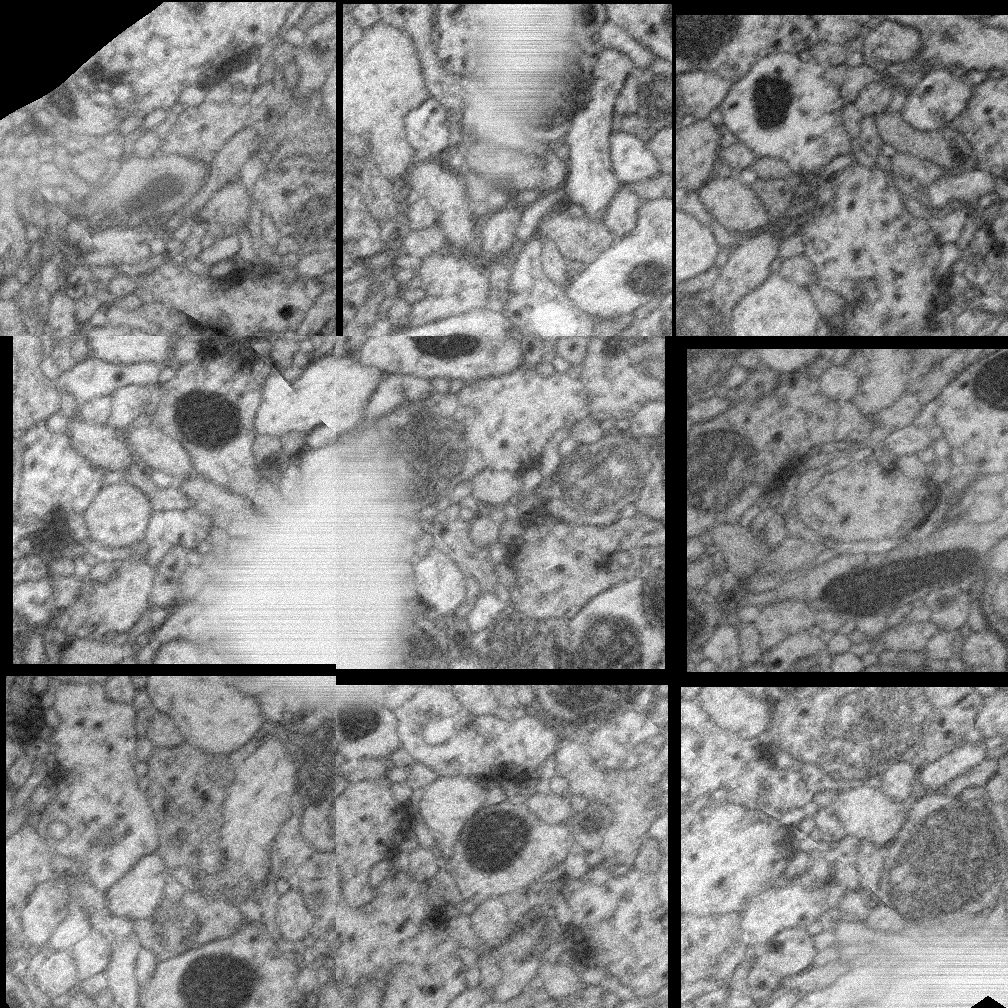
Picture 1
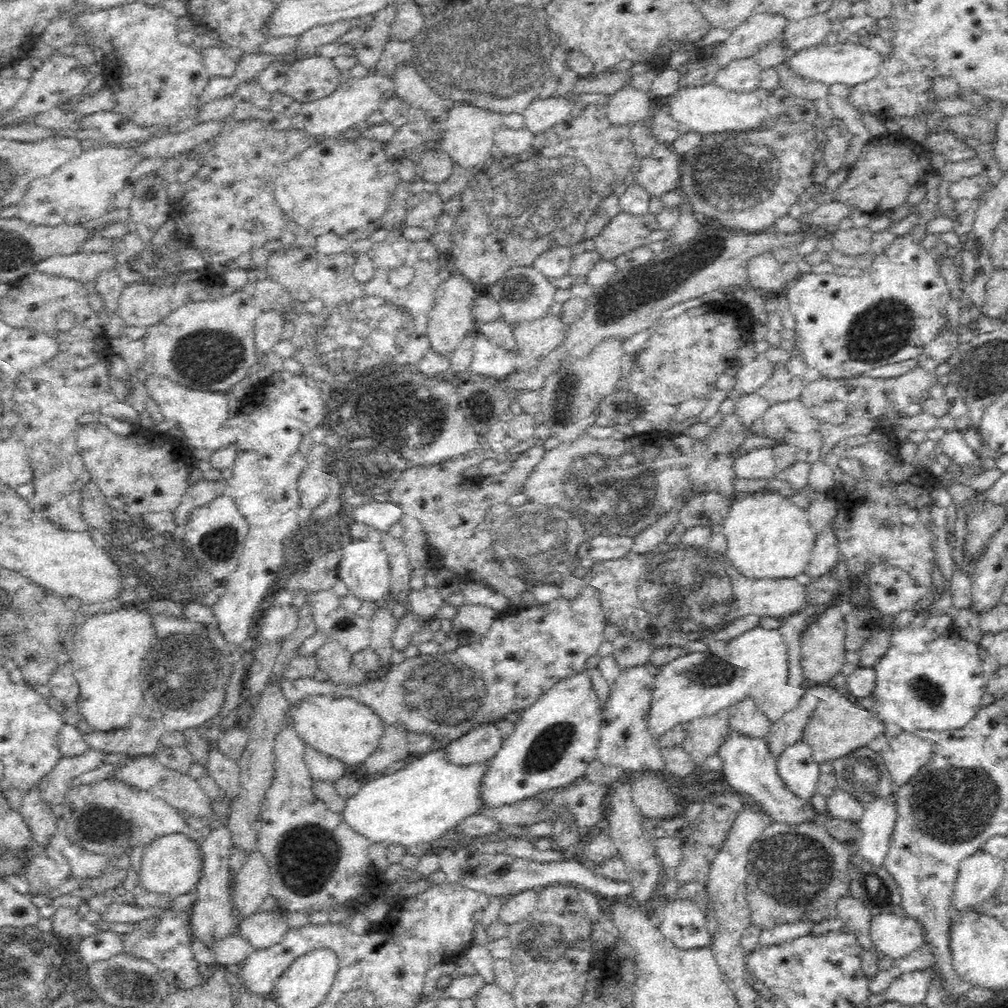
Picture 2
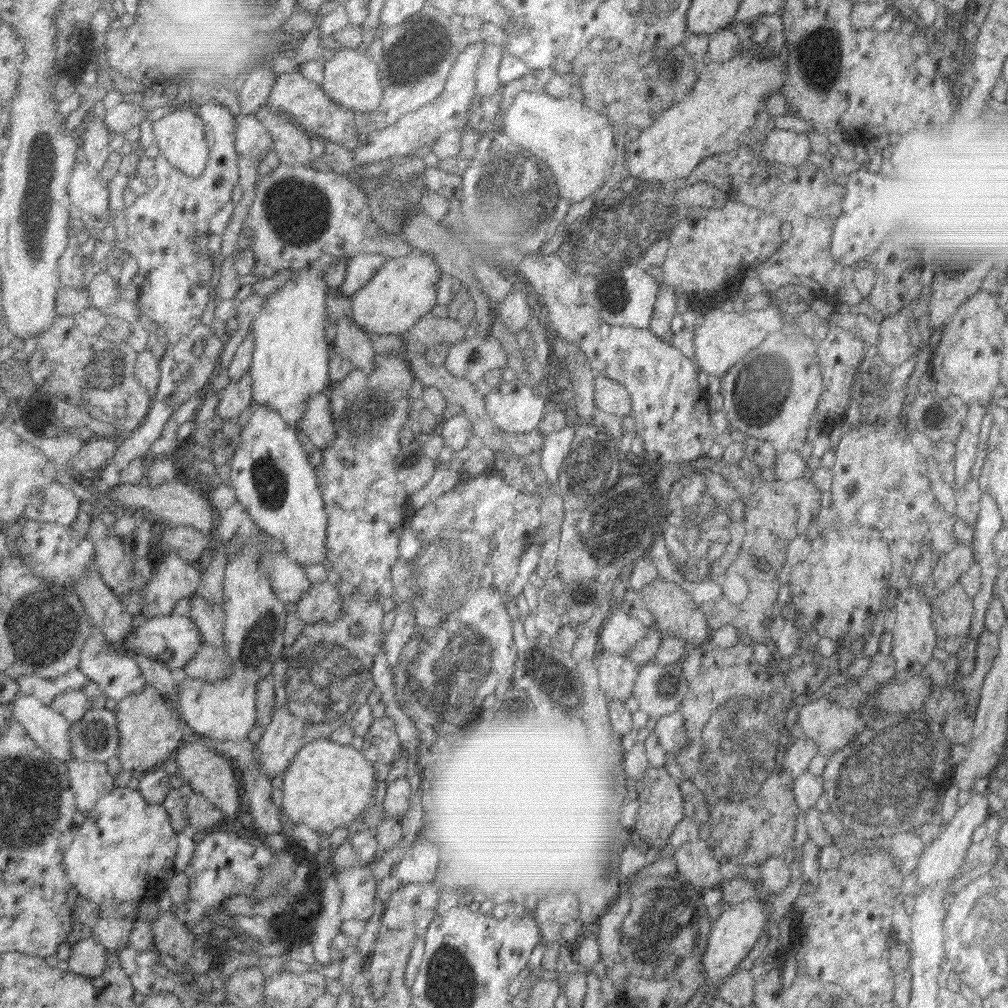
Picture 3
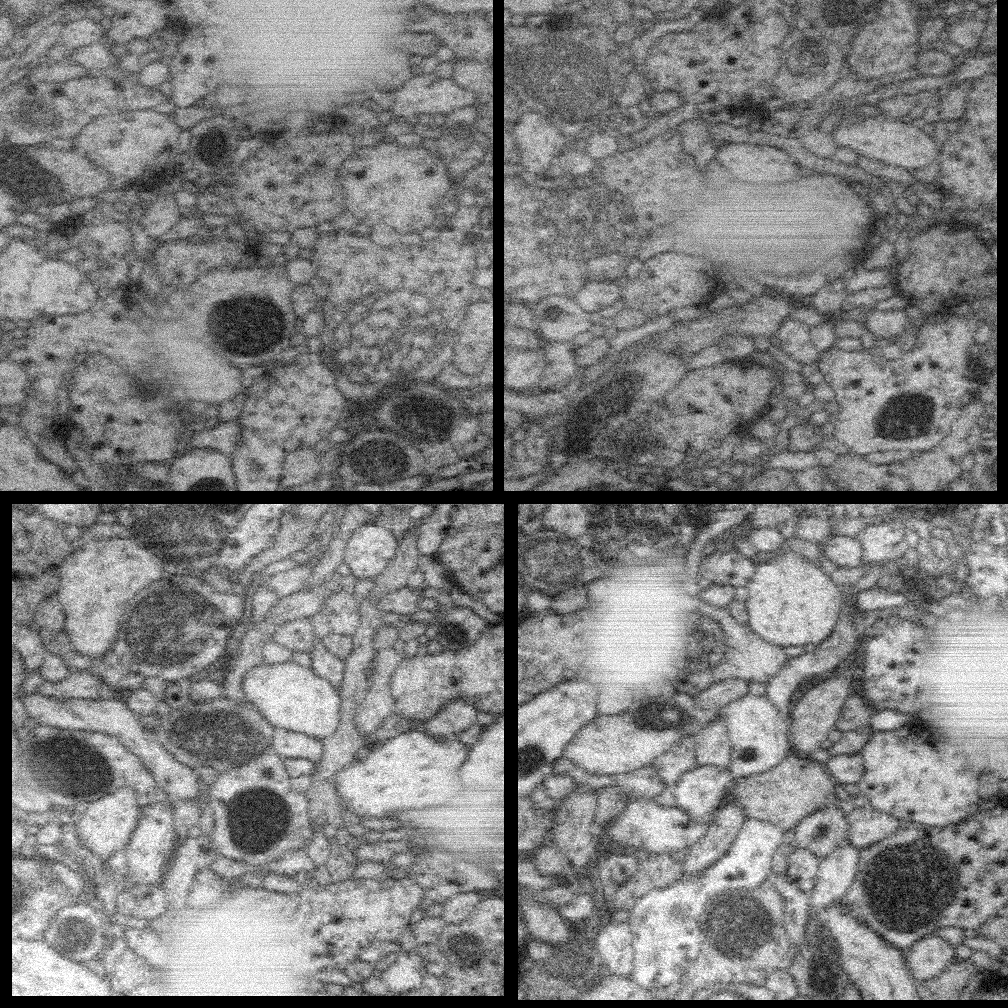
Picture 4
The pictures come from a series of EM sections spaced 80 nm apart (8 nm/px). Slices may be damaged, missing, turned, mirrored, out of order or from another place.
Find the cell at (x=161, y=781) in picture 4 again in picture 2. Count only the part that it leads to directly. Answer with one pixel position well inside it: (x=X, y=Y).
(x=181, y=790)

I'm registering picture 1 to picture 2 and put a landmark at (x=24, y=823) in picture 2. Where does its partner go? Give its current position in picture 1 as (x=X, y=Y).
(x=41, y=652)

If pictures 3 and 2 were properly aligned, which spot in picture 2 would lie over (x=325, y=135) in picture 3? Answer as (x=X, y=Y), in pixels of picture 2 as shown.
(x=226, y=868)

